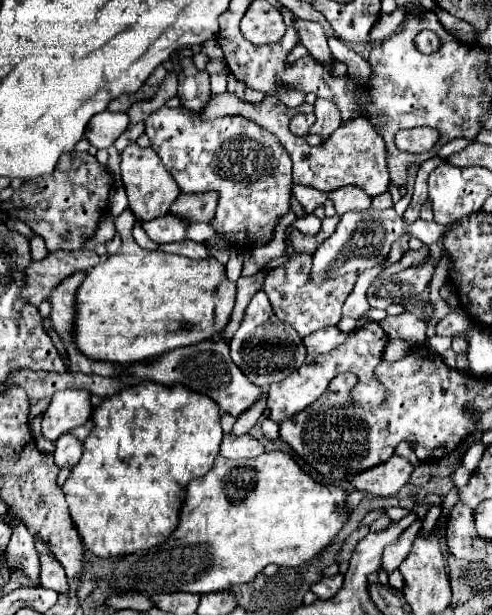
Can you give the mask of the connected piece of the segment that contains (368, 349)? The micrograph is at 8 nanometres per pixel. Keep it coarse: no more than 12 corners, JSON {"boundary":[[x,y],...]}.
{"boundary":[[370,323],[331,353],[309,353],[271,385],[277,423],[315,403],[333,377],[359,375],[365,407],[385,391],[373,381],[389,338]]}

